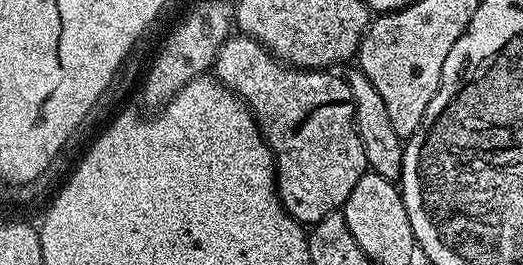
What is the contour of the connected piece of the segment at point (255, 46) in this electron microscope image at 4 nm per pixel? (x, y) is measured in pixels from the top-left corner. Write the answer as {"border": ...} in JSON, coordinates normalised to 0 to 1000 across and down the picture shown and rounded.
{"border":[[[442,136],[424,166],[415,200],[411,291],[484,419],[501,513],[522,566],[530,732],[545,796],[577,845],[597,845],[618,830],[618,815],[646,804],[663,740],[671,740],[671,709],[679,709],[702,649],[694,543],[675,449],[671,332],[658,291],[629,264],[579,264],[554,249],[535,219],[524,219],[497,158],[474,136]]]}

